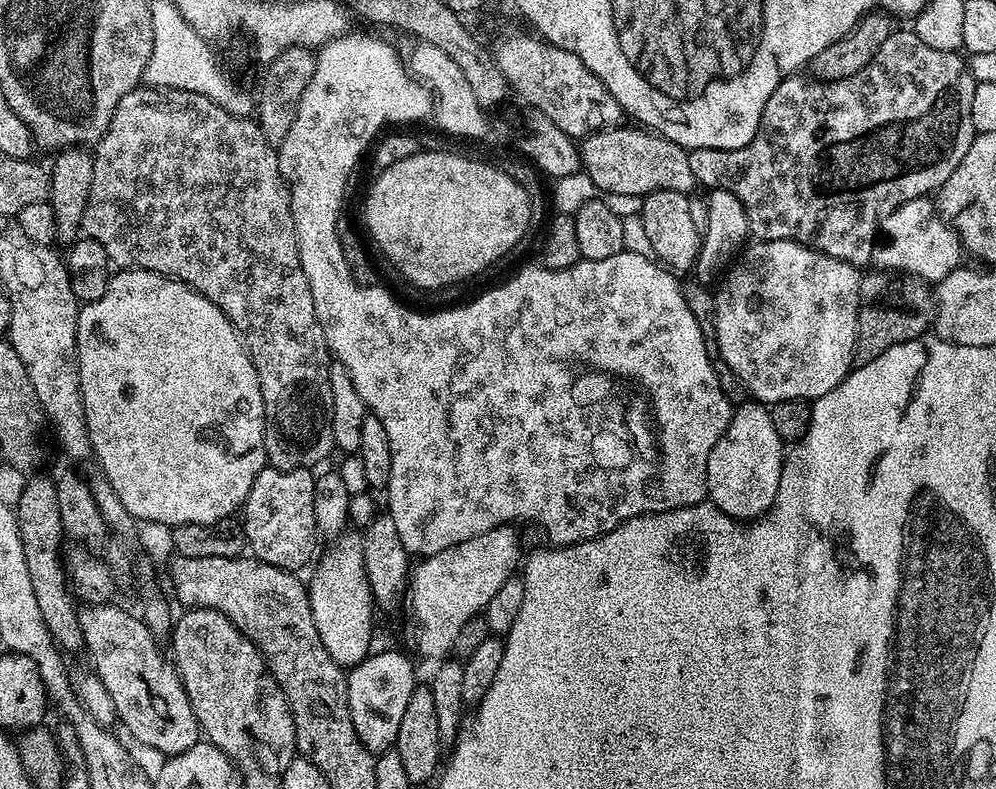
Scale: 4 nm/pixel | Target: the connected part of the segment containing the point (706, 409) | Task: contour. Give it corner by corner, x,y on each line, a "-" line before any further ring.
349,30
346,35
334,38
316,52
314,78
310,78
310,86
306,86
306,94
302,94
302,102
298,106
294,126
290,126
290,134
286,134
278,146
280,172
284,175
292,199
292,217
302,274
306,274
306,282
310,282
314,314
318,314
318,322
326,334
328,351
335,363
350,370
354,390
358,390
365,409
376,416
378,422
382,422
390,438
390,482
386,489
386,512
394,518
394,527
398,529
398,538
402,538
402,546
416,558
433,556
442,550
450,550
450,546
458,546
458,542
466,542
466,538
486,534
486,530
494,530
503,524
515,525
516,520
521,520
524,524
537,524
544,531
544,536
548,539
545,541
549,545
581,544
598,539
635,516
669,512
675,508
705,503
708,495
710,450
714,450
718,438
722,438
734,405
728,401
726,394
722,394
722,386
718,386
702,330
686,302
681,281
657,261
647,261
640,254
623,251
610,258
581,258
566,270
525,266
506,283
481,292
466,304
445,306
439,310
427,310
428,312
415,312
414,309
399,304
381,286
367,288
358,284
350,274
350,266
346,266
340,245
340,207
344,204
344,191
348,188
348,179
351,178
360,155
364,151
367,153
373,141
381,135
384,129
380,128
387,124
408,126
411,120
424,120
427,116
429,119
433,112
432,93
413,77
402,56
400,60
394,45
387,44
382,37
371,36
368,32

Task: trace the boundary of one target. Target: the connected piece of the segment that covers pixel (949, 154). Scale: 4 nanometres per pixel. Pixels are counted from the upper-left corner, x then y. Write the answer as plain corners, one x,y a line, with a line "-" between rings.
894,30
886,42
882,42
882,50
874,54
874,58
858,74
850,74
850,78
841,80
817,80
808,74
793,74
788,76
770,94
770,102
766,102
766,110
762,110
760,131
744,148
734,150
718,150
717,148
693,148
688,153
690,170
697,185
704,184
708,190
720,189
734,194
745,208
748,219
749,233
757,241
762,240
793,240
805,244
808,248
818,250
830,258
845,260
847,264
866,266
872,264
872,251
876,245
876,237
880,235
880,223
885,220
898,206
910,202
919,196
928,196
937,189
932,180
946,182
950,174
966,158
966,150
970,150
972,139
978,135
974,122
970,118
970,105
974,98
977,82
972,76
969,61
960,52
934,50
918,38
915,31
900,32

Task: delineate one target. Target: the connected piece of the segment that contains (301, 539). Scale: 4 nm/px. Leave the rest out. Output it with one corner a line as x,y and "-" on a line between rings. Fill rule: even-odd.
271,466
264,467
258,478
254,478
254,486
244,500
242,523
244,539
255,559
266,562
270,566
285,568
287,572
296,572
306,567
308,563
309,565
313,563
312,551
316,548
316,536
318,537
314,514
315,480
316,476
306,468
295,468
284,472
281,468

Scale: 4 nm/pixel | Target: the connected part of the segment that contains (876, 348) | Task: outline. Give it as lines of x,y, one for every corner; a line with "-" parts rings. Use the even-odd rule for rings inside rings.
872,270
869,276
867,273
860,277
860,299
854,357
857,365
874,362
874,358
878,358
878,354
886,354
890,346
919,340
933,327
936,319
936,297
933,289
917,276
-
904,304
916,304
916,312
911,312

